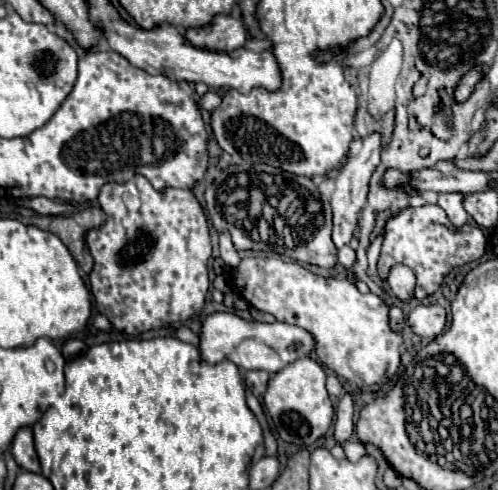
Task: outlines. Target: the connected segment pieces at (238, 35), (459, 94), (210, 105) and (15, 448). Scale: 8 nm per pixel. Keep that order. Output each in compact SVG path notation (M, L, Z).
M222 14L216 16L208 26L186 30L184 36L192 46L204 50L216 50L216 52L236 50L244 46L244 42L248 40L242 20L236 20L232 16L222 16Z
M476 64L458 80L458 84L454 88L454 102L456 104L466 102L480 80L482 80L482 64Z
M210 90L210 92L206 92L206 94L198 100L200 108L204 108L204 110L208 110L208 112L210 112L210 110L214 110L218 102L220 102L220 96L218 96L216 92L212 92L212 90Z
M24 426L16 432L16 436L12 440L12 456L24 470L40 472L38 454L34 450L34 440L32 440L32 428Z

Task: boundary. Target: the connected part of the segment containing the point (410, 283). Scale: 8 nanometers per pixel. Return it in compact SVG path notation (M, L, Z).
M394 266L394 270L390 270L386 282L388 282L392 294L396 296L396 300L412 302L416 278L414 278L414 272L408 266Z

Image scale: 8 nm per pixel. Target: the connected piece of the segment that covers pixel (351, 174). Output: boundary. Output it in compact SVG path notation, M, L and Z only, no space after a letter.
M370 132L368 136L362 138L360 142L360 148L354 156L348 158L346 164L342 164L342 168L338 170L338 176L336 176L336 190L332 194L332 214L334 214L334 230L332 230L332 240L336 244L336 248L342 248L346 246L354 232L356 232L356 224L358 224L358 218L360 218L360 212L366 204L366 196L368 196L368 182L370 182L370 176L374 174L376 166L380 164L380 132Z

